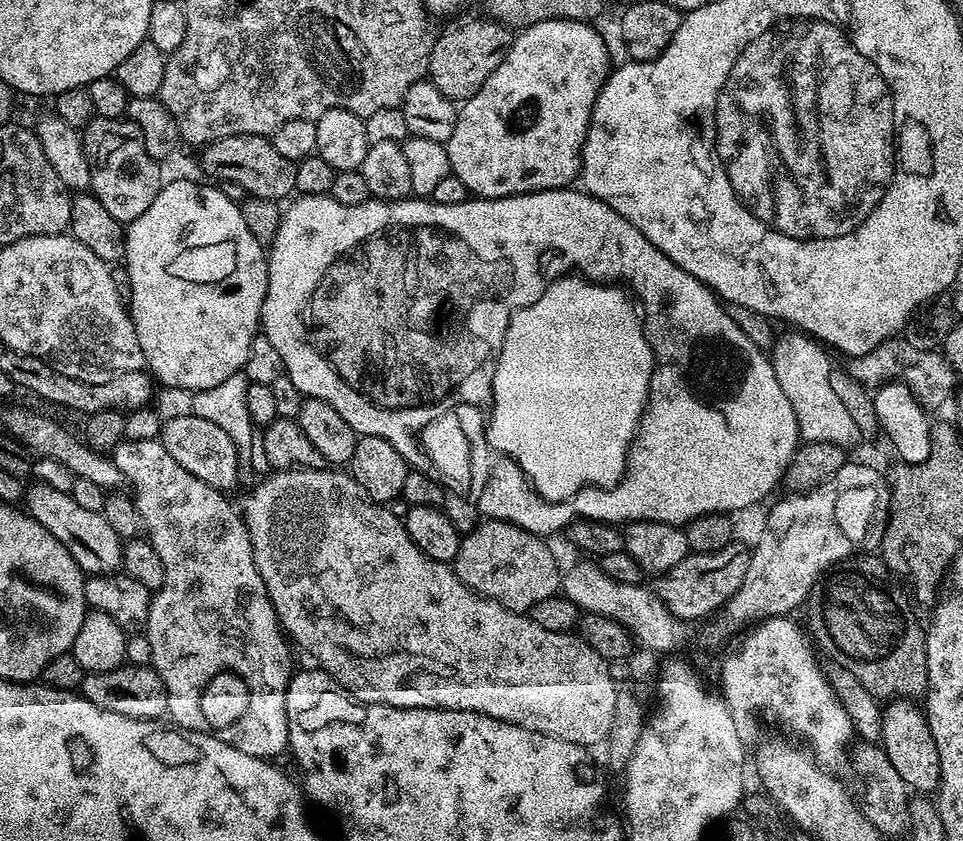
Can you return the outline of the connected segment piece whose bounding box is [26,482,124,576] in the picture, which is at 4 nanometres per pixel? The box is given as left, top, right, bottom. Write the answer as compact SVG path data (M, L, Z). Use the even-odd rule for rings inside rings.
M39 482L33 485L33 488L31 485L26 492L28 515L46 526L46 530L50 530L50 534L54 534L54 538L58 538L58 542L66 546L70 558L74 558L81 572L88 576L106 576L115 573L123 565L124 544L104 517L103 511L95 512L78 506L71 491L63 492Z

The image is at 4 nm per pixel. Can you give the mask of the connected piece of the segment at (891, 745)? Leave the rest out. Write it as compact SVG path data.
M897 698L885 703L882 708L881 736L884 753L894 762L894 770L902 782L916 794L932 794L940 787L940 763L938 762L938 746L934 742L934 734L928 725L927 715L921 705L908 698Z

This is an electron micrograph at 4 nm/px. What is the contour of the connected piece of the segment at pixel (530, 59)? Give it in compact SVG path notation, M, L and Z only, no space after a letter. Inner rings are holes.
M547 20L546 22L538 22L529 28L519 29L513 35L510 50L506 54L506 58L502 58L498 70L494 70L494 74L490 74L490 78L486 78L486 82L482 82L482 90L478 90L478 94L474 94L459 105L454 134L450 134L446 147L452 175L462 178L462 182L473 197L497 200L503 196L521 196L524 192L549 192L551 188L569 187L573 183L571 180L575 181L579 177L580 155L584 153L584 143L588 127L592 121L594 102L598 98L600 88L610 71L608 48L604 45L599 30L592 27L596 26L582 20Z

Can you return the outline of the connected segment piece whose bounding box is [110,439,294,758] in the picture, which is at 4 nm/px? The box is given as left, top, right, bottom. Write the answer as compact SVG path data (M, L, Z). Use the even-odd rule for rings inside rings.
M123 439L115 448L111 449L110 455L113 462L122 470L125 481L136 491L134 501L137 511L144 519L144 529L146 539L149 544L158 550L158 558L162 558L162 586L152 592L152 601L150 602L150 614L146 625L146 634L150 638L150 654L152 655L151 667L162 678L166 686L168 695L168 716L173 725L179 726L189 732L210 732L217 736L222 742L242 750L242 754L250 754L261 758L276 758L272 756L285 755L288 748L288 719L286 718L286 690L288 682L294 675L292 660L288 657L289 641L286 639L286 633L280 627L280 620L276 617L274 606L268 597L266 586L262 582L262 574L258 574L258 566L254 566L254 554L250 546L250 534L244 524L243 515L239 511L232 509L232 504L227 499L225 493L219 492L216 488L206 486L190 470L178 466L170 454L160 445L159 439L146 441L128 441Z

